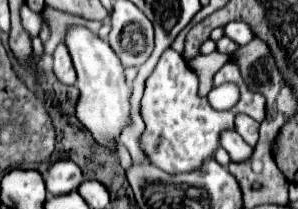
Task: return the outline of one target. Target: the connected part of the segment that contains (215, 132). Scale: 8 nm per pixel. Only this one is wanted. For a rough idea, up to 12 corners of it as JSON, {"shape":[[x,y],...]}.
{"shape":[[171,48],[145,82],[141,148],[169,174],[201,168],[243,112],[265,118],[265,98],[231,60],[215,88],[239,86],[217,112]]}

